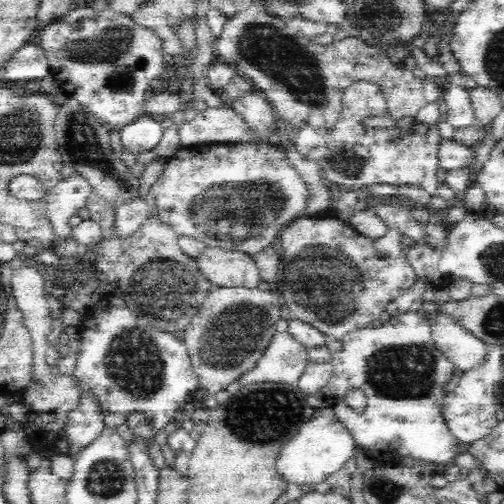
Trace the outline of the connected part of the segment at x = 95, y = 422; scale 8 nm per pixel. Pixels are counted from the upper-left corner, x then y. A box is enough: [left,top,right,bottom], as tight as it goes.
[65,392,105,455]

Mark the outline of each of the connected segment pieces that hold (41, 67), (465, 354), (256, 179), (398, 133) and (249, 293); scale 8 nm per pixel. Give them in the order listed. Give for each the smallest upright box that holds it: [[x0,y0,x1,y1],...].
[[2,44,49,84],[433,313,487,370],[150,141,311,257],[295,82,442,196],[179,288,283,397]]

